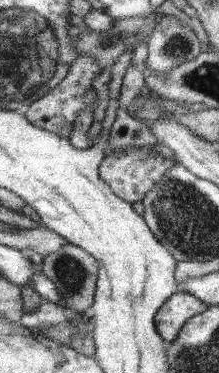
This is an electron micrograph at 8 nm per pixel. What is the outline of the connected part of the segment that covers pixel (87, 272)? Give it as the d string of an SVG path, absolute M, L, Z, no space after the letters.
M67 242L62 247L62 250L49 254L44 258L40 269L56 286L56 291L58 291L58 295L60 295L61 302L63 302L65 308L71 308L71 310L76 312L85 312L94 304L99 262L85 250Z

